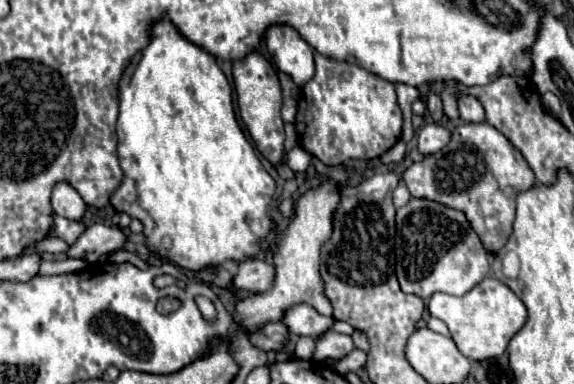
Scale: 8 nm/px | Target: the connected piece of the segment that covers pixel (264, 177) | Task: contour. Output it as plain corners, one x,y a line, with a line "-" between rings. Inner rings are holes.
162,19
160,23
154,25
152,29
152,43
142,51
142,57
136,65
136,69
132,71
130,77
122,77
120,81
120,115
118,115
118,157
120,157
120,167
124,169
124,179
122,185
118,187
118,191
112,195
110,203
116,211
124,211
128,213
132,219
138,219
144,225
144,237
146,237
146,245
154,245
156,251
170,263
188,269
188,271
202,271
208,267
220,267
224,261
236,261
242,263
246,259
252,259
256,253
262,251
260,243
266,239
266,235
274,229
274,219
268,215
270,203
274,199
276,193
276,181
270,177
270,173
262,167
260,159
254,153
254,147
246,141
240,125
236,123
234,117
234,107
232,107
232,89
230,83
226,79
226,75
222,73
222,69
218,67
216,59
212,55
208,55
206,51
202,51
198,45
186,41
176,27
168,21
-
162,237
170,237
172,245
170,247
162,247

